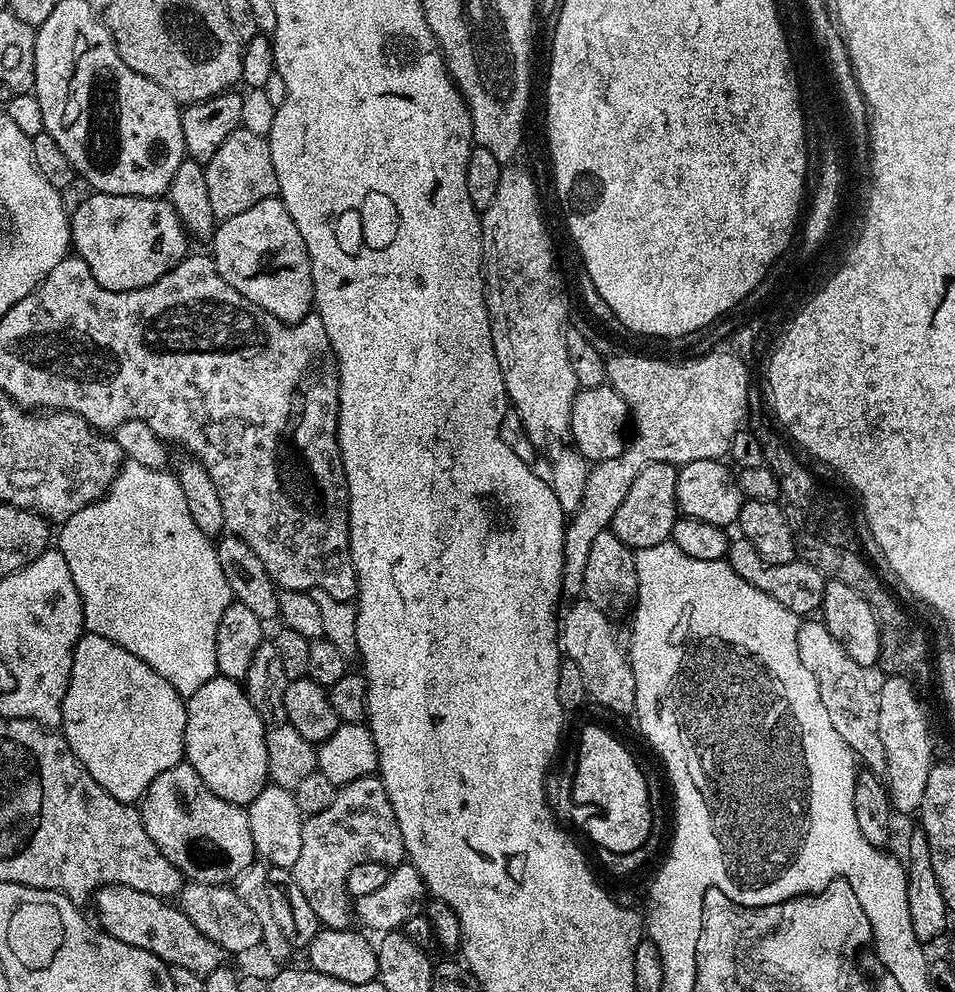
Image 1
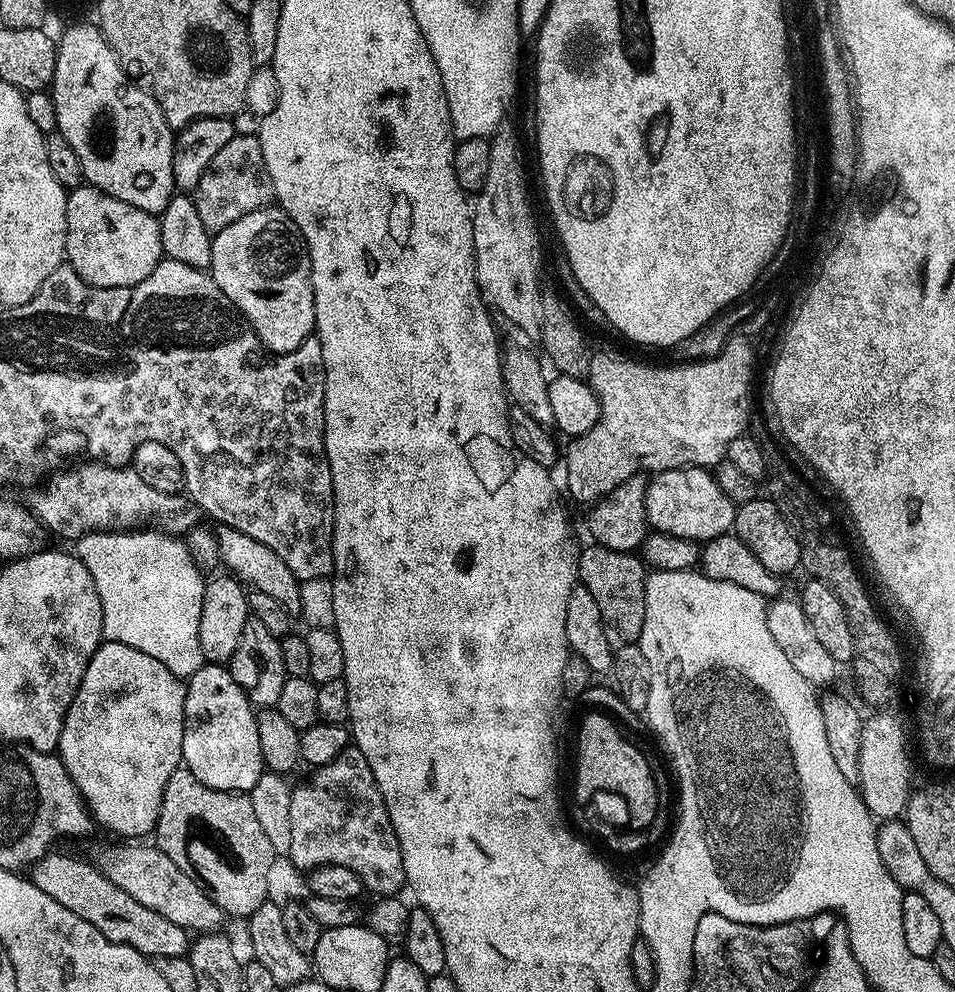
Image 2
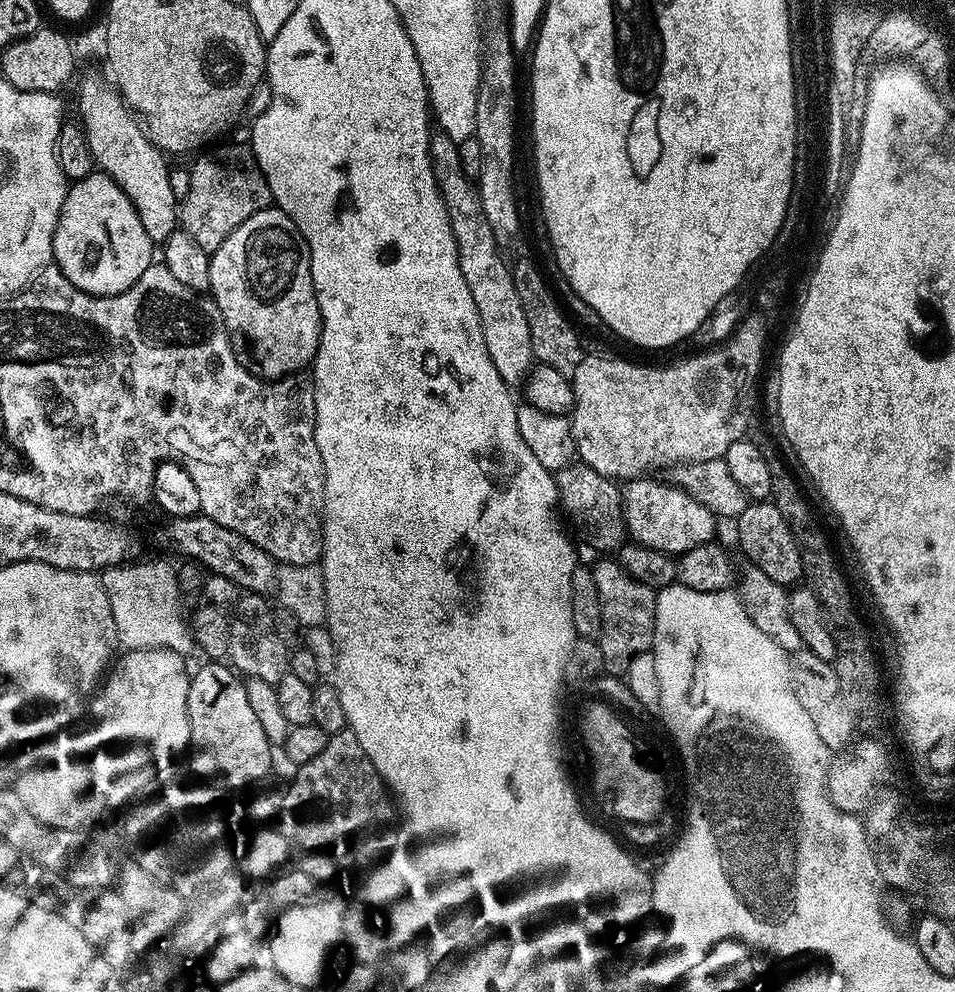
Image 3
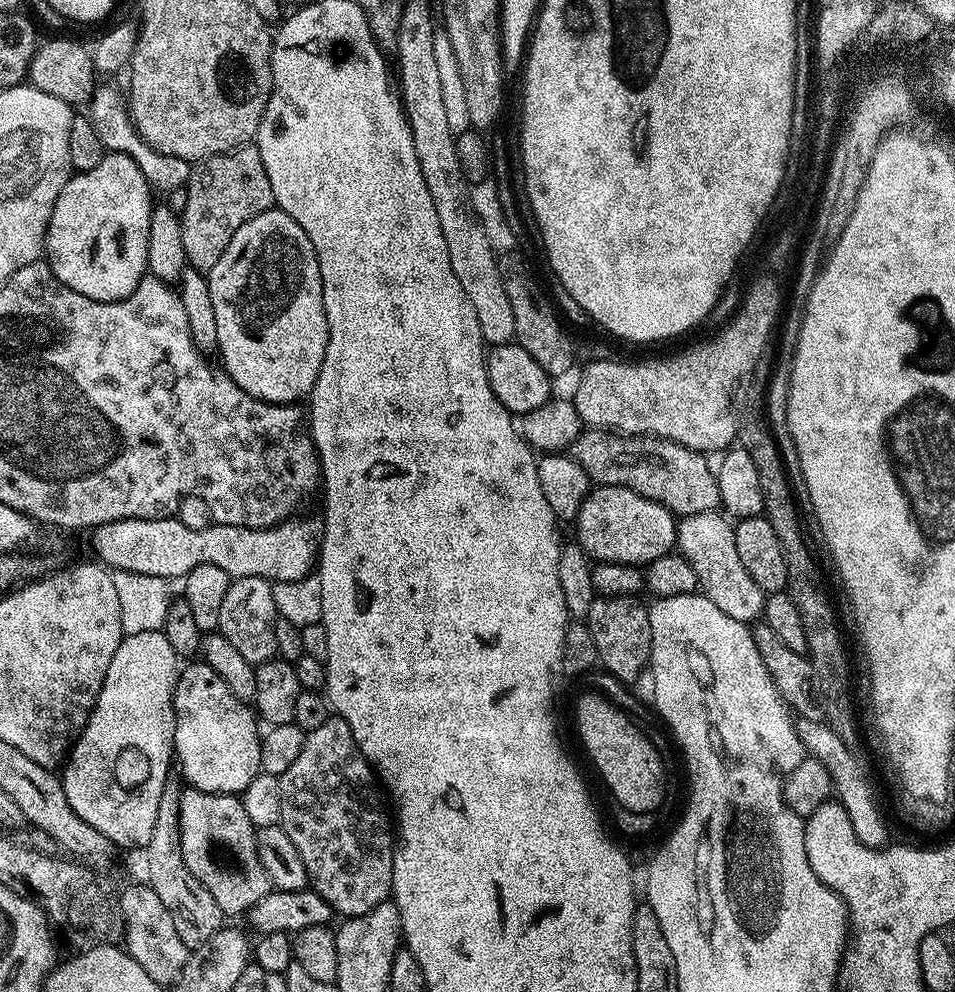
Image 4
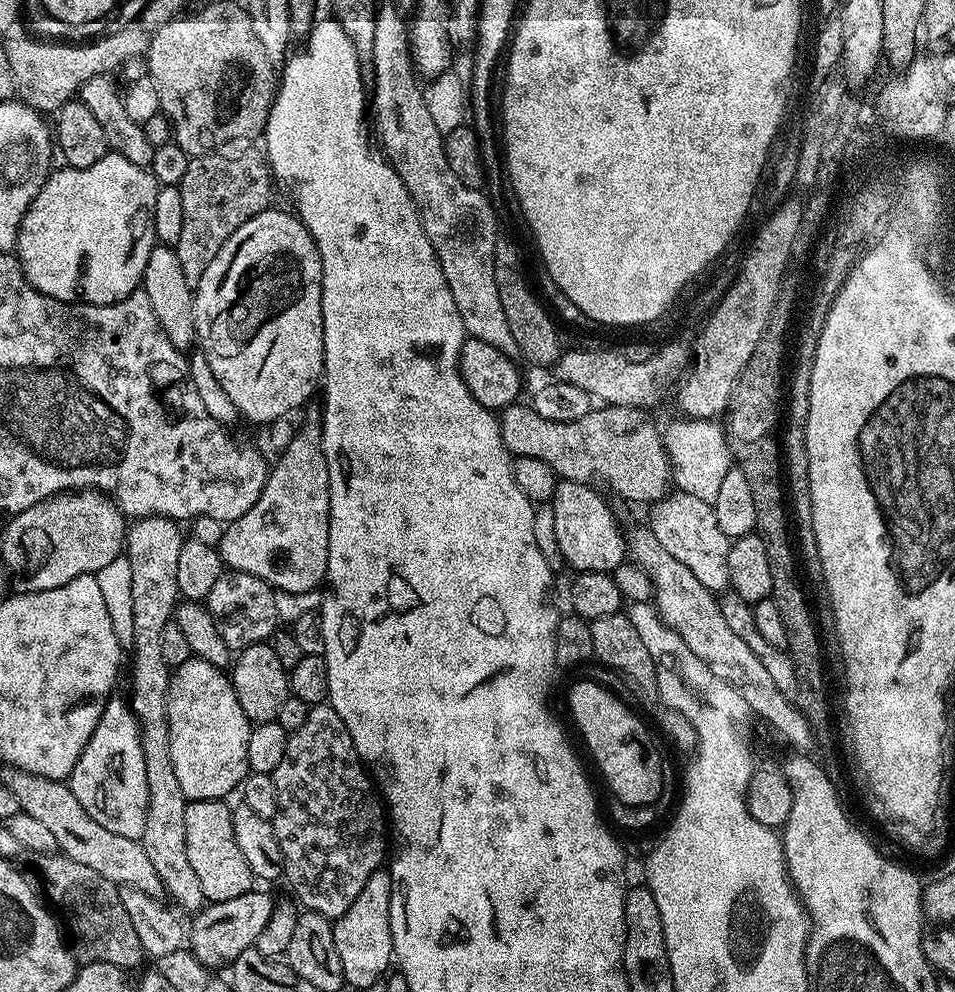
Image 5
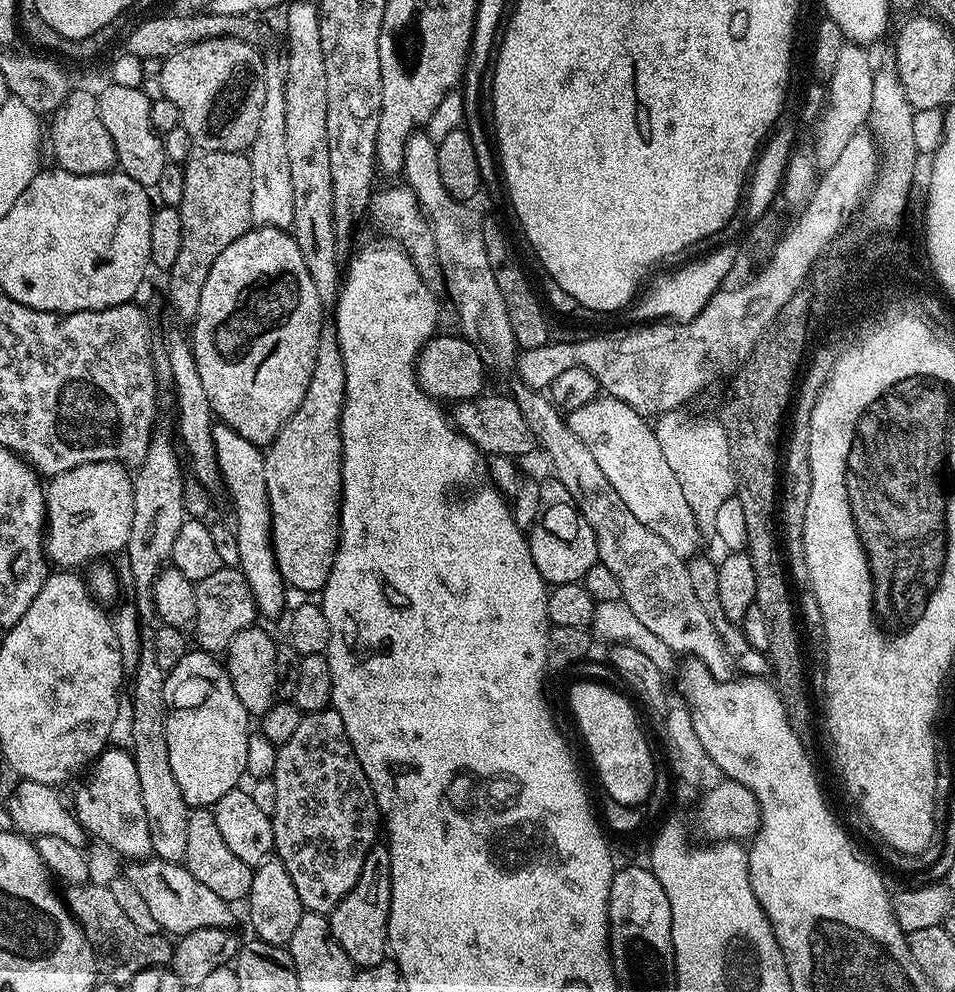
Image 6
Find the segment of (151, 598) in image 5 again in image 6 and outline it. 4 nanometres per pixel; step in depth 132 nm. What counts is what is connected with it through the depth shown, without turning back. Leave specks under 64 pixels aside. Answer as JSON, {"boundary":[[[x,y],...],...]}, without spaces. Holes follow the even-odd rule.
{"boundary":[[[160,434],[153,435],[148,443],[146,458],[135,469],[132,489],[134,490],[134,526],[130,526],[130,538],[126,549],[126,563],[130,566],[131,583],[140,592],[147,593],[161,568],[171,561],[174,538],[182,530],[186,519],[184,485],[186,477],[180,469],[181,453]],[[144,642],[140,645],[140,657],[138,666],[131,673],[130,688],[132,684],[132,721],[130,730],[132,738],[130,751],[134,770],[138,770],[138,790],[142,790],[142,806],[146,810],[146,822],[150,826],[150,842],[152,851],[161,860],[173,862],[183,861],[186,854],[186,822],[188,821],[189,807],[186,798],[182,798],[182,786],[178,786],[174,778],[174,770],[170,766],[170,750],[166,750],[166,702],[164,701],[164,678],[166,673],[162,666],[154,659],[154,646],[151,642]]]}

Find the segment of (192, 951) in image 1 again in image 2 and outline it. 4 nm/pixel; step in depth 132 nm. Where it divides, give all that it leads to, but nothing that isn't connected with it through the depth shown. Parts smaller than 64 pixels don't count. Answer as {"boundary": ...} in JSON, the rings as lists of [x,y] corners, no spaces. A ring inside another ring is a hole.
{"boundary":[[[54,856],[38,861],[30,869],[31,882],[42,890],[42,894],[50,894],[58,906],[66,906],[66,910],[78,914],[78,918],[90,922],[90,926],[94,926],[94,930],[101,932],[111,944],[128,944],[149,958],[187,957],[190,947],[188,929],[178,926],[178,922],[170,922],[170,918],[162,918],[158,910],[134,902],[130,894],[118,890],[103,871],[96,869],[95,872],[86,861],[75,860],[72,856]]]}

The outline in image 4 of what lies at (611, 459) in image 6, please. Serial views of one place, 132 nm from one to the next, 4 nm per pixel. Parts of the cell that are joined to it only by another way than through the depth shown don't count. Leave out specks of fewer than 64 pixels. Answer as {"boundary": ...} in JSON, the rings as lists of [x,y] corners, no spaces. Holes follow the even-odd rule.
{"boundary":[[[719,511],[683,517],[676,526],[676,548],[679,555],[684,556],[690,566],[694,566],[694,574],[703,595],[708,596],[710,602],[722,610],[722,614],[730,614],[730,618],[746,625],[763,617],[766,594],[758,582],[750,578],[746,566],[742,566],[742,558],[738,558],[731,519],[725,518]]]}

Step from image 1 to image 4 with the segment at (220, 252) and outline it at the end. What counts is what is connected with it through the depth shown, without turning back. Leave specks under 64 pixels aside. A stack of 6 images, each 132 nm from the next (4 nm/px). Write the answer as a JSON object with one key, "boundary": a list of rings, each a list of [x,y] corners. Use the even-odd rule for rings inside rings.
{"boundary":[[[269,210],[251,216],[230,238],[230,246],[207,272],[210,302],[214,302],[216,348],[229,378],[246,394],[271,404],[295,405],[316,385],[328,345],[328,319],[322,298],[322,278],[310,238],[284,212]]]}

